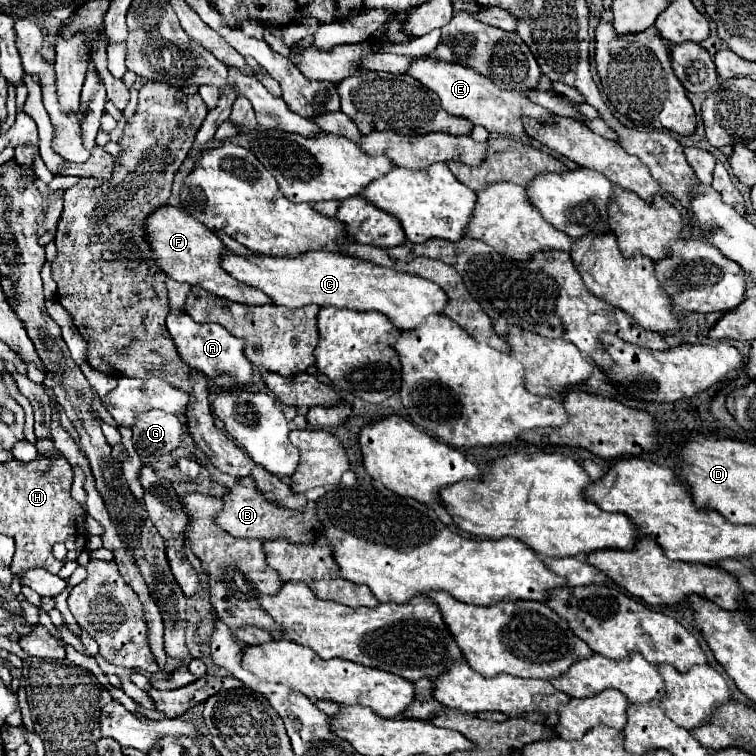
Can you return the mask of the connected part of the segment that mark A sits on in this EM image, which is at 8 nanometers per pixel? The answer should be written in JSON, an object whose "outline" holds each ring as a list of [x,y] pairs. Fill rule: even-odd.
{"outline":[[[169,314],[167,330],[179,350],[179,356],[207,378],[215,380],[219,374],[229,374],[235,384],[251,384],[253,368],[243,354],[243,340],[229,334],[221,324],[197,324],[189,314]]]}

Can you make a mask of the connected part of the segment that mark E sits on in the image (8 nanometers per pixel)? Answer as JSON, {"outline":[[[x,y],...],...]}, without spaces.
{"outline":[[[417,56],[417,58],[413,58],[407,74],[413,76],[415,80],[419,80],[429,90],[433,90],[439,96],[441,106],[449,114],[463,116],[463,118],[471,120],[473,124],[479,124],[479,126],[487,128],[491,134],[521,138],[521,136],[525,136],[521,116],[535,118],[539,122],[553,122],[553,118],[555,118],[543,106],[533,104],[523,94],[513,92],[513,90],[501,90],[489,78],[485,78],[483,74],[477,74],[473,68],[461,66],[461,64],[455,64],[455,62],[441,62],[433,56]]]}

